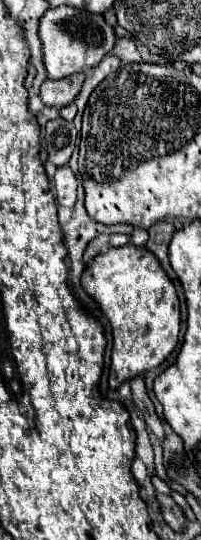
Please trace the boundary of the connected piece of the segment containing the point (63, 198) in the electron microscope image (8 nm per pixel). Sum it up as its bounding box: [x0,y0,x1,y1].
[53,167,77,207]

